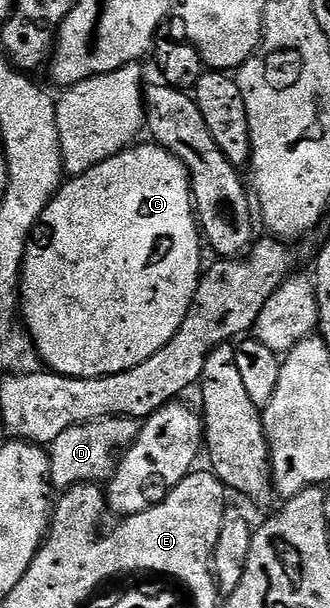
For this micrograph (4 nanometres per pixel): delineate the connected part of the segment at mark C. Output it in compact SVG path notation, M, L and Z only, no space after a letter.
M153 141L145 142L127 147L125 151L108 157L108 161L100 161L100 165L88 169L88 173L67 178L38 218L38 223L32 229L29 241L26 242L22 280L18 286L20 318L36 345L38 356L55 375L91 379L136 369L136 365L141 365L144 361L148 361L148 357L160 353L160 349L164 349L164 345L168 345L168 341L176 337L180 325L190 312L190 306L194 303L198 281L204 274L204 262L202 263L204 240L200 234L198 216L194 214L190 178L184 164L171 151L164 150Z

